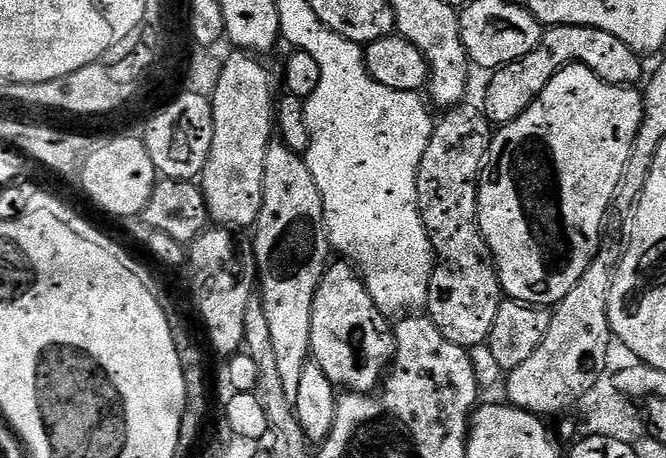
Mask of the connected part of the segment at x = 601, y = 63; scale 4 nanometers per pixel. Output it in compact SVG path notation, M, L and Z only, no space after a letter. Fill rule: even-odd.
M558 24L545 31L538 46L534 46L534 50L526 54L526 58L518 58L491 73L492 81L489 82L488 89L484 92L482 111L489 124L493 126L503 126L514 122L514 118L518 118L535 102L538 94L546 90L550 78L554 78L554 74L565 64L586 66L607 84L636 86L641 83L645 75L640 63L642 63L640 53L630 50L630 46L626 46L626 42L620 41L619 38L614 38L614 34L606 34L606 30Z

